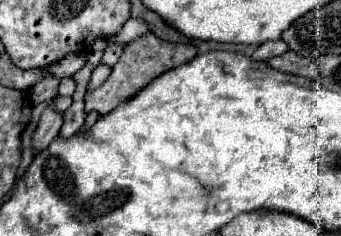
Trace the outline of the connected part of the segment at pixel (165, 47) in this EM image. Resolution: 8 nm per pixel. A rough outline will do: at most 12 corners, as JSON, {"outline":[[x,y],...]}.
{"outline":[[154,33],[124,47],[86,113],[110,113],[158,75],[196,57]]}

